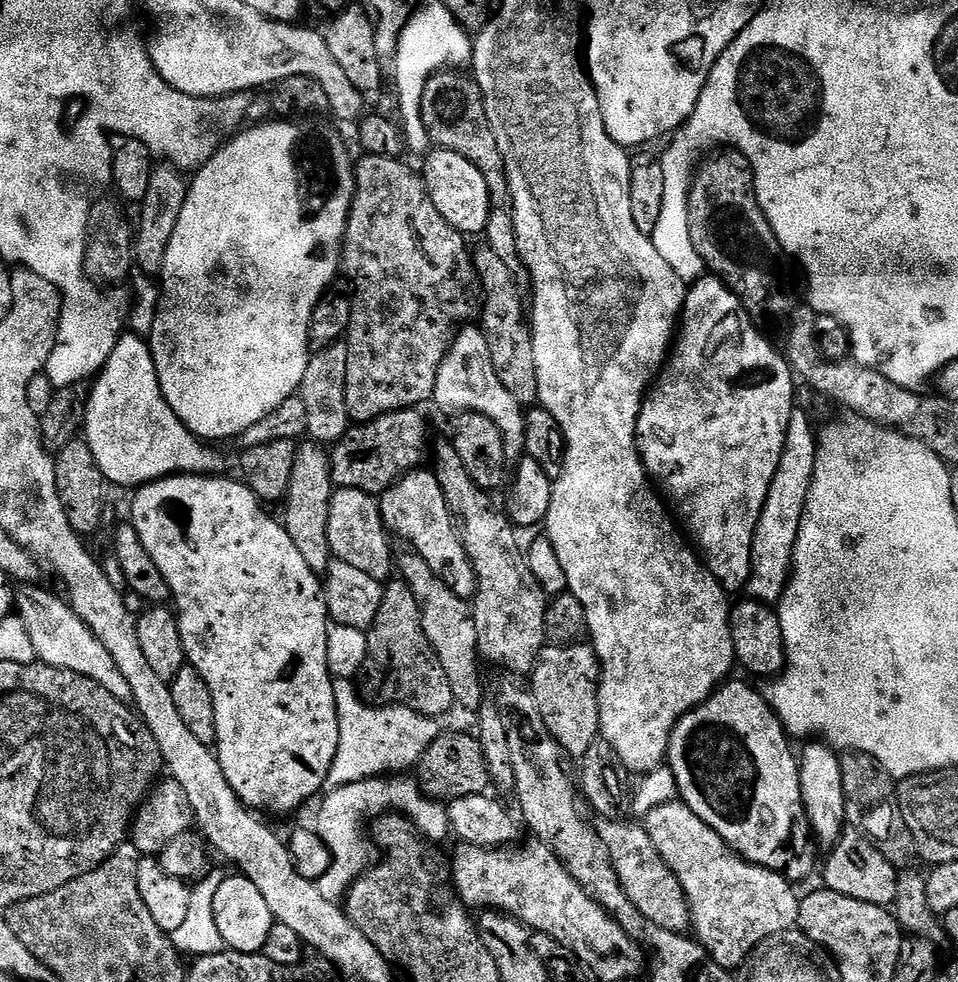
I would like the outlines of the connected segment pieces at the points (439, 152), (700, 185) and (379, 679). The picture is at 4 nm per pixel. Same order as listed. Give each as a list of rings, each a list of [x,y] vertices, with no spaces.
[[[436,148],[430,152],[422,167],[422,175],[434,206],[438,206],[438,214],[442,214],[442,218],[446,218],[454,230],[463,232],[465,237],[473,238],[479,232],[481,235],[487,229],[492,213],[490,190],[486,186],[486,178],[482,178],[482,170],[478,170],[474,162],[462,158],[462,154],[454,154],[454,150]]]
[[[716,150],[705,155],[694,169],[686,195],[690,242],[694,242],[705,269],[740,298],[761,329],[787,329],[798,307],[796,284],[788,269],[789,257],[756,201],[750,162],[735,150]]]
[[[396,578],[384,584],[382,606],[378,606],[376,621],[368,633],[368,653],[364,670],[358,680],[358,691],[367,703],[373,706],[399,706],[417,712],[420,716],[441,718],[454,708],[450,678],[446,678],[446,670],[442,670],[442,662],[434,654],[430,642],[426,638],[426,630],[422,630],[422,614],[410,586]]]

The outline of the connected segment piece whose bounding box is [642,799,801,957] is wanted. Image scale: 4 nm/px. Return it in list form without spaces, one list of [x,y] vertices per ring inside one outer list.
[[[679,799],[669,800],[668,804],[654,806],[648,814],[642,818],[642,826],[650,836],[650,842],[658,850],[658,854],[665,860],[666,866],[677,876],[684,891],[684,899],[688,902],[688,910],[691,916],[691,931],[695,939],[705,948],[709,954],[715,953],[716,932],[734,951],[740,952],[741,957],[746,957],[753,952],[766,938],[770,938],[779,932],[787,932],[796,924],[801,897],[796,896],[793,885],[785,876],[778,872],[772,872],[757,864],[751,864],[744,857],[739,856],[723,838],[716,833],[694,810],[690,810]]]

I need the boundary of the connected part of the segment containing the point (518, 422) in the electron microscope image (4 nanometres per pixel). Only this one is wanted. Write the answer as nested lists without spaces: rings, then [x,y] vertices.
[[[464,326],[457,331],[438,370],[432,400],[442,411],[448,412],[447,414],[457,412],[486,414],[486,418],[490,418],[490,422],[494,422],[498,430],[502,430],[509,458],[520,458],[525,455],[525,409],[510,394],[510,390],[506,390],[502,382],[498,382],[498,374],[494,374],[494,362],[490,358],[490,346],[486,346],[486,338],[479,327]]]

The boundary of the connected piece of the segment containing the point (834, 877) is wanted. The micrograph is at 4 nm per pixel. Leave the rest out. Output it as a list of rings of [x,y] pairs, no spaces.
[[[858,830],[842,832],[829,852],[832,853],[824,864],[823,887],[838,894],[846,894],[846,898],[858,898],[858,902],[870,902],[870,906],[888,908],[895,905],[898,894],[898,868],[887,861],[879,847],[862,832]]]

